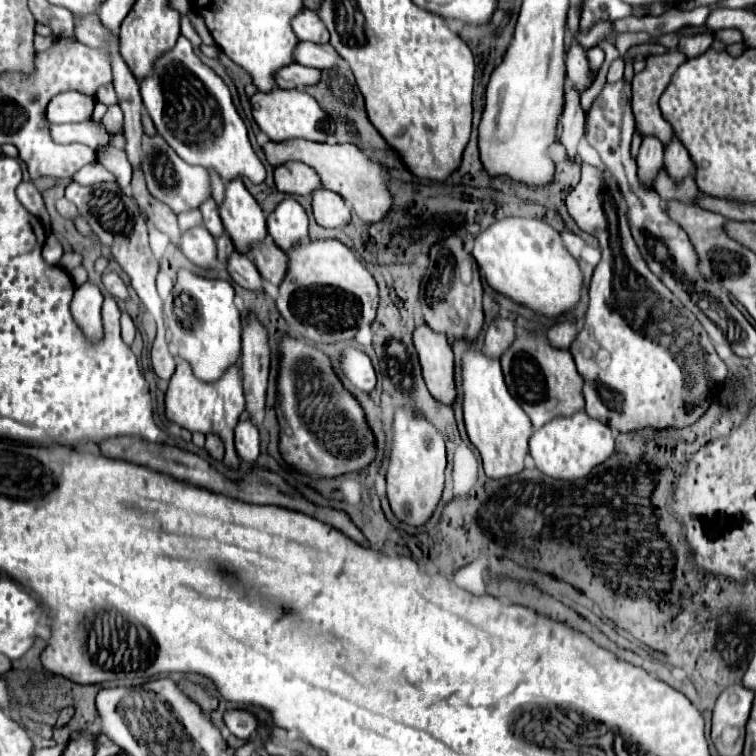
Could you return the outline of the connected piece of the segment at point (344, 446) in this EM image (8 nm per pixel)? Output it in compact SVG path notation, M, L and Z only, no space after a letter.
M285 338L281 344L281 372L277 386L277 418L281 424L281 454L297 470L313 476L337 476L365 468L375 458L375 438L365 424L365 416L357 400L345 392L337 380L329 358L305 344L303 340Z

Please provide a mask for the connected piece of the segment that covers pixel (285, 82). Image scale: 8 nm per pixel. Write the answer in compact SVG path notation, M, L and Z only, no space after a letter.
M293 64L287 66L283 72L279 72L279 76L275 76L279 88L283 90L305 90L305 86L313 86L321 80L321 70L317 68L307 68L301 64Z

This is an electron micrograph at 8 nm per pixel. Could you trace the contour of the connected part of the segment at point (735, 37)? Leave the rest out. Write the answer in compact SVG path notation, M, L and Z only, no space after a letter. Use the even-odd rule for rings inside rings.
M719 30L719 32L715 32L715 38L719 38L721 42L725 42L725 44L734 44L743 41L743 36L739 30Z

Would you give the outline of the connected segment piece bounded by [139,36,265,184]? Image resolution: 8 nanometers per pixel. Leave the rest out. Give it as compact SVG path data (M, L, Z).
M179 36L177 44L155 60L151 74L139 84L143 104L157 132L187 164L213 168L223 180L243 176L255 184L265 180L265 168L249 142L227 84L197 58L185 36Z

